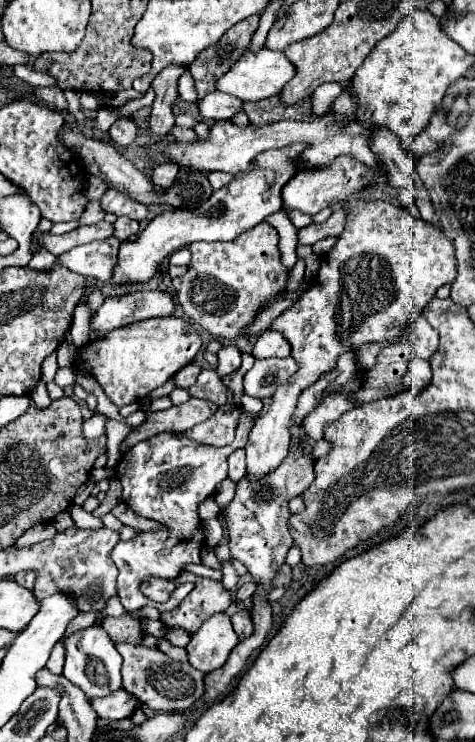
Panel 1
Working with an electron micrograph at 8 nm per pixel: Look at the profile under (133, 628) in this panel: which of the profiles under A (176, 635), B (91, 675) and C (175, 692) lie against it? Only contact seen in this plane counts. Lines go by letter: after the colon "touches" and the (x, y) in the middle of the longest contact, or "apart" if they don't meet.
A: apart
B: touches (107, 633)
C: touches (128, 642)

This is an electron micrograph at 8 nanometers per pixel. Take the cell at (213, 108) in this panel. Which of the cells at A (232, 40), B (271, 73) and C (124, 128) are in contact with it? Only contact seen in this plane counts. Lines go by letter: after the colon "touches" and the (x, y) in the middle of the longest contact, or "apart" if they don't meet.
A: touches (208, 92)
B: touches (230, 95)
C: apart

